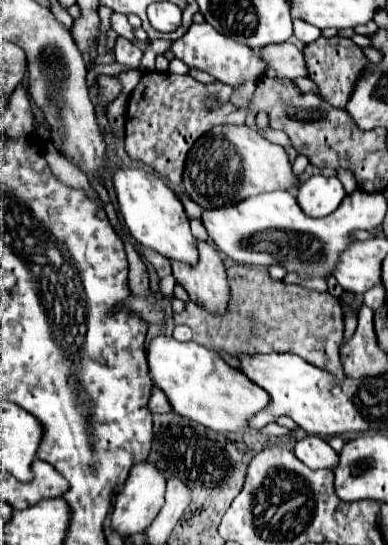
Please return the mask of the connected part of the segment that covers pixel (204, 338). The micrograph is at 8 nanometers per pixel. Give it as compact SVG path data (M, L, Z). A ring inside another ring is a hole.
M234 265L228 269L228 283L232 287L230 313L218 317L206 309L196 307L194 301L186 303L182 313L174 313L176 325L188 325L194 333L194 343L210 351L226 351L230 355L242 353L294 353L308 363L322 367L334 377L344 379L338 349L344 339L344 313L340 301L330 293L310 291L298 285L284 285L270 279L262 267ZM242 329L242 345L240 345Z

